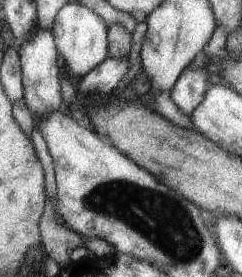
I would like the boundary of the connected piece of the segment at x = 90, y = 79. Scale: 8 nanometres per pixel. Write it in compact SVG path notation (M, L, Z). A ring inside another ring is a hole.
M128 57L125 59L107 58L81 80L79 91L87 94L94 92L111 95L120 79L129 72L130 68Z

